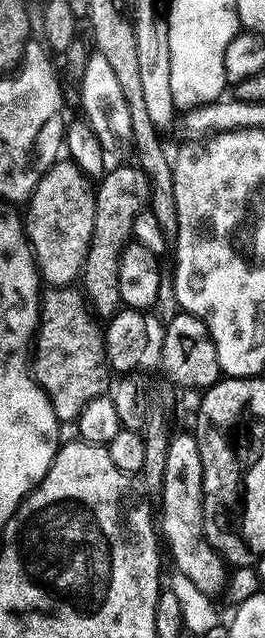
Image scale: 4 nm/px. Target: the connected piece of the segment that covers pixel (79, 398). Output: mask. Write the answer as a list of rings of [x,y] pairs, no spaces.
[[[47,287],[42,290],[39,327],[33,338],[31,376],[46,391],[59,422],[78,421],[81,407],[85,407],[89,399],[108,392],[109,369],[103,355],[103,329],[98,323],[78,288]]]

